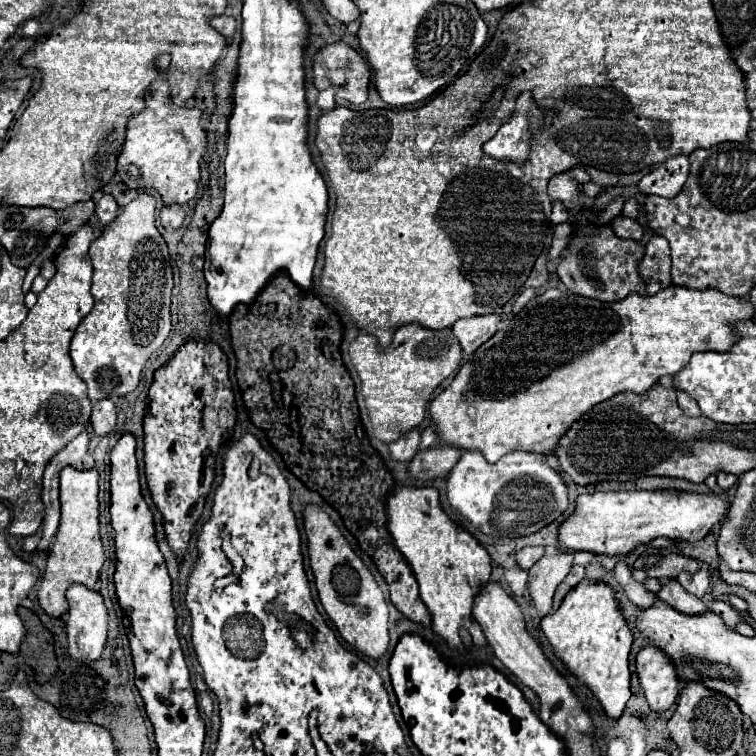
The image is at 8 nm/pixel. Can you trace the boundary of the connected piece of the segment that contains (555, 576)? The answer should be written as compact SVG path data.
M562 552L562 554L554 554L554 556L544 556L528 570L530 598L534 600L536 610L540 614L552 612L554 590L568 576L572 564L574 564L574 554Z

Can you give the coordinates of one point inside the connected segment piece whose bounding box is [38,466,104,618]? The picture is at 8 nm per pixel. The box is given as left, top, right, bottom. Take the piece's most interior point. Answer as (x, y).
(76, 558)

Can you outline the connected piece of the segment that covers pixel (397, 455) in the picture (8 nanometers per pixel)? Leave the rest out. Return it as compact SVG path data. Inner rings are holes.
M410 430L408 434L404 434L400 440L390 444L390 452L394 460L400 462L410 462L410 458L414 458L414 454L418 452L420 446L420 430Z

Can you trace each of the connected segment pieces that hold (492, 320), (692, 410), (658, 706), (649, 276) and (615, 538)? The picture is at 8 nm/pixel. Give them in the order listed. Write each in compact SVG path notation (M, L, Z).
M498 314L464 318L454 324L454 336L458 338L462 350L466 354L472 354L476 352L478 346L482 346L486 340L490 340L496 334L498 322L500 322Z
M678 392L678 406L684 410L686 416L694 416L694 418L696 418L696 416L702 416L698 404L696 404L686 392Z
M646 646L636 656L636 674L652 710L668 710L680 692L674 662L656 646Z
M654 236L646 244L646 256L640 262L640 274L650 294L656 294L672 284L670 278L670 246L666 238Z
M594 492L578 496L576 512L560 526L558 540L568 550L592 550L604 556L630 554L638 544L648 544L658 536L670 540L698 542L726 520L730 502L726 492Z

